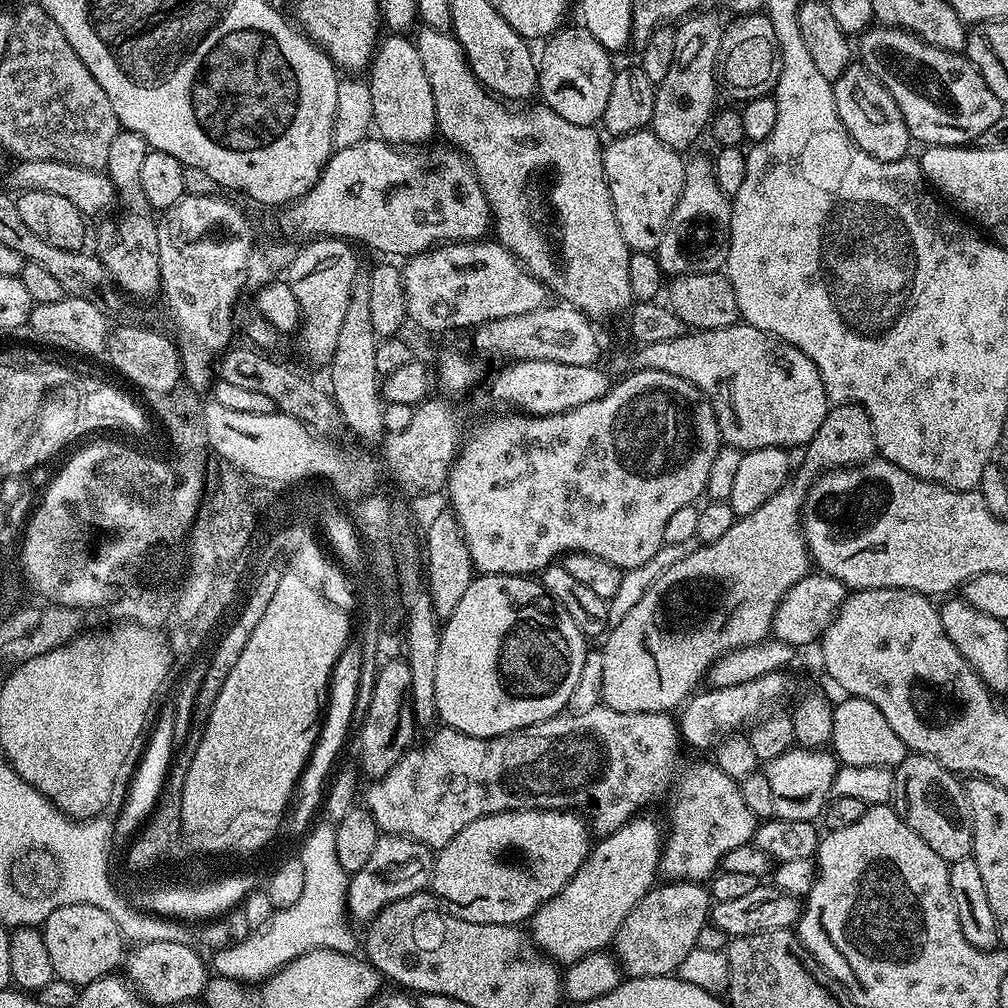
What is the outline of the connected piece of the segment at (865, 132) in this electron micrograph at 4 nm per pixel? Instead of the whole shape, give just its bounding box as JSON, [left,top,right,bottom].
[832,62,910,162]

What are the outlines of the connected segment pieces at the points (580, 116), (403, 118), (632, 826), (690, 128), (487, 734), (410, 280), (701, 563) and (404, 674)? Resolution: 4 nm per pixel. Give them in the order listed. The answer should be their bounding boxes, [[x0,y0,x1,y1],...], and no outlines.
[[538,26,614,125],[366,35,437,146],[530,814,662,966],[650,12,725,150],[434,574,590,738],[402,238,550,332],[600,404,877,714],[360,659,418,780]]

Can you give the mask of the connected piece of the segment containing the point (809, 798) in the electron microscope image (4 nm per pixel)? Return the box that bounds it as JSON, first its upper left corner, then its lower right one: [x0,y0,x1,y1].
[763,746,838,822]

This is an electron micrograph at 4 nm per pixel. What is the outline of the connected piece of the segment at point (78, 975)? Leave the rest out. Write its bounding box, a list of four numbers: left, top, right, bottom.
[42,902,126,986]

